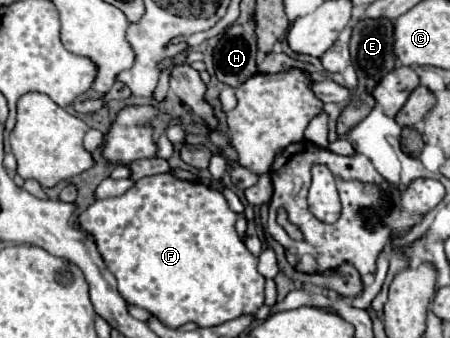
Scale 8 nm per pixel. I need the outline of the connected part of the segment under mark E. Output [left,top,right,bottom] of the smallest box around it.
[337,17,397,135]

